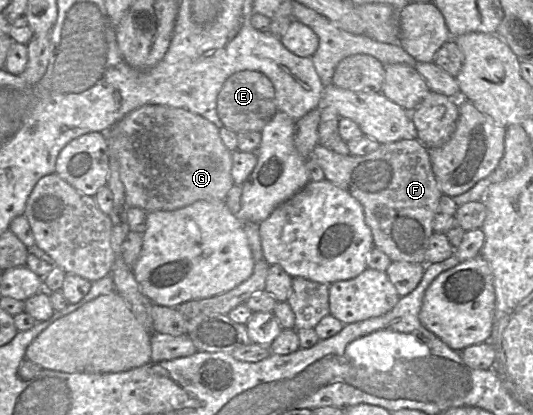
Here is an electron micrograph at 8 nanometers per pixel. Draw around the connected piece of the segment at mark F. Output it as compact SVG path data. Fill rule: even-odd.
M414 137L409 139L402 139L402 140L391 142L391 143L380 144L377 150L363 156L354 156L350 154L341 155L323 146L322 144L317 144L315 148L313 149L311 156L309 158L313 158L316 160L316 162L319 164L319 166L323 170L326 180L329 180L337 187L348 192L351 196L353 196L356 200L358 200L359 203L362 205L365 222L372 232L374 247L384 252L391 259L392 262L404 261L404 262L411 262L411 263L424 263L425 252L428 247L428 242L429 242L430 236L434 233L433 231L434 214L438 207L439 200L441 196L443 195L443 193L441 192L439 188L439 185L437 184L435 175L433 173L432 164L431 164L428 151L429 149L422 142L420 142L416 137Z

